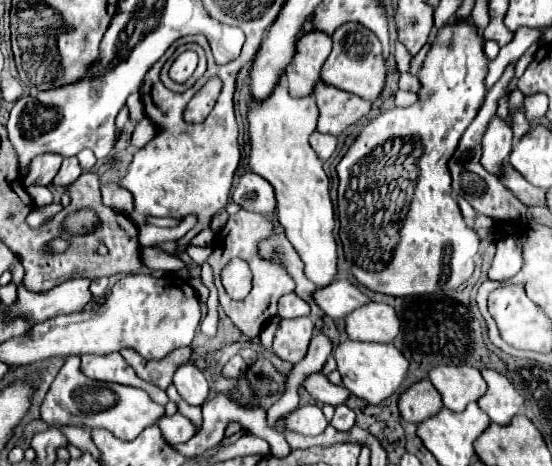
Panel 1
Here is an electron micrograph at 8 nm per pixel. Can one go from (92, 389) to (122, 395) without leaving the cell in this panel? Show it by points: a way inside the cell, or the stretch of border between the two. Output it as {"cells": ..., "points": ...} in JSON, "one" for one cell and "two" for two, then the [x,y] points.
{"cells":"one","points":[[113,386]]}

